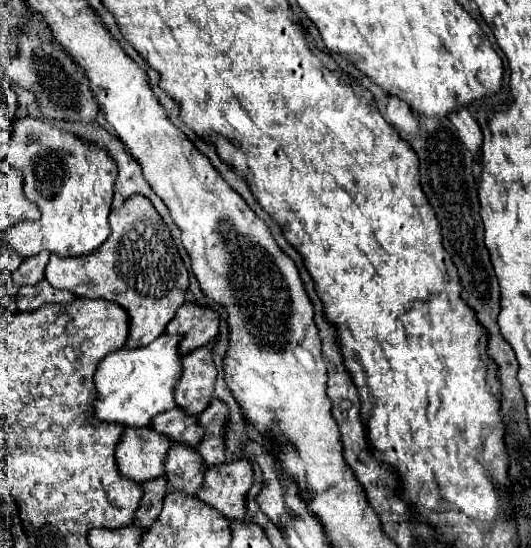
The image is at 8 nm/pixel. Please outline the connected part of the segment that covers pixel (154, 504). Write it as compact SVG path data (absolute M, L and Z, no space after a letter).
M157 477L143 483L143 501L141 507L135 513L135 525L151 527L151 523L159 517L159 511L163 509L163 497L167 493L167 481L165 477Z

